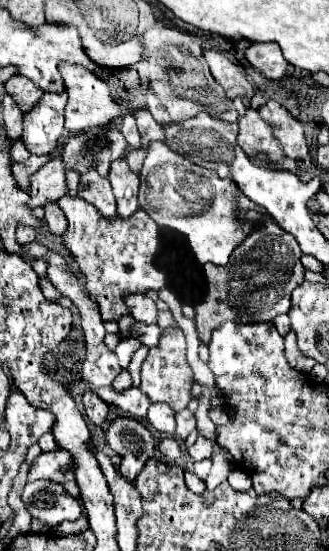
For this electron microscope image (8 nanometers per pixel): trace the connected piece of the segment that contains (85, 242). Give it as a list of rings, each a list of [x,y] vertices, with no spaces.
[[[62,196],[58,206],[68,218],[64,244],[70,254],[76,256],[76,262],[86,276],[84,286],[98,302],[102,320],[118,320],[122,314],[128,314],[122,300],[124,294],[142,294],[148,288],[166,288],[164,272],[154,266],[154,256],[160,244],[158,224],[144,210],[138,210],[126,220],[120,218],[116,222],[108,222],[104,216],[98,216],[98,210],[80,196]]]

